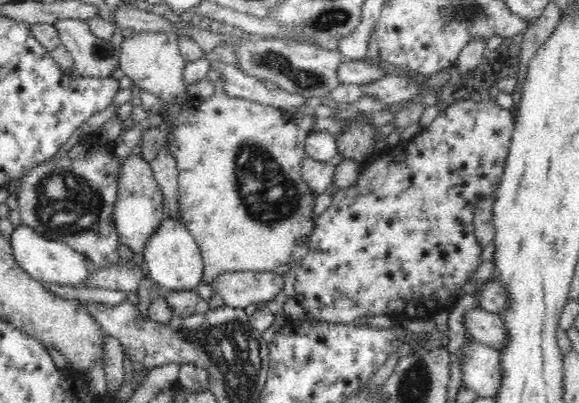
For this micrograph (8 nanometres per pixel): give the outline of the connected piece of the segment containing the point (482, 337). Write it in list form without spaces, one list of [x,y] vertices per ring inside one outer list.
[[[479,306],[467,311],[462,320],[467,334],[496,351],[503,350],[508,342],[508,327],[499,314]]]

